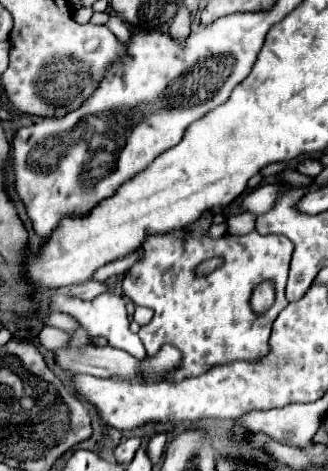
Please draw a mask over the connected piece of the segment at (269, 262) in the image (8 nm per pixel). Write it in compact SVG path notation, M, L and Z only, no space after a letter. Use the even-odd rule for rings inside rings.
M209 210L201 217L203 219L201 223L195 221L185 231L149 237L143 243L143 251L145 251L143 259L137 265L133 265L123 279L123 295L129 297L135 305L149 307L155 311L153 319L139 329L139 337L145 345L147 357L157 355L163 345L177 345L177 349L181 349L181 369L177 369L173 377L167 377L167 381L183 381L185 377L197 377L213 365L241 361L241 359L253 361L257 357L263 357L269 349L267 341L269 341L271 325L275 317L287 307L285 281L287 281L289 261L293 253L293 243L287 237L259 235L257 231L251 231L247 235L223 235L219 239L205 239L203 235L207 233L209 225L213 224L213 216L214 214ZM191 245L197 249L195 253L191 253ZM211 257L223 257L225 263L221 265L221 269L215 269L205 277L195 277L193 269L203 259L211 259ZM263 279L271 279L275 283L275 303L267 313L255 315L249 309L249 295L251 295L251 289Z

